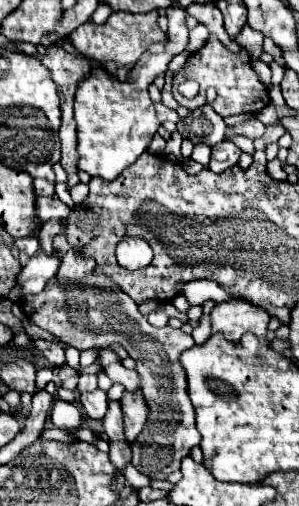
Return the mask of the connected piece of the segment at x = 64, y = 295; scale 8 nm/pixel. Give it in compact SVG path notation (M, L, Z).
M87 273L85 279L75 281L75 283L73 281L59 281L57 277L53 277L53 281L49 281L45 285L45 289L41 291L39 327L79 351L91 349L91 347L107 347L113 343L123 345L123 349L129 353L129 357L135 359L135 363L137 363L135 371L141 377L141 391L147 401L147 407L149 407L149 417L147 417L143 433L151 435L151 437L163 435L167 441L167 443L131 443L133 465L141 473L145 473L147 477L155 477L155 471L157 471L157 477L161 477L161 479L171 475L173 471L177 471L181 459L187 457L191 447L199 445L199 441L201 441L201 435L197 433L197 427L195 427L195 409L193 409L189 393L187 393L185 369L183 369L183 365L179 365L179 355L195 345L191 335L185 335L181 329L173 329L173 327L159 329L159 327L149 325L147 317L143 317L139 313L135 301L127 293L123 293L123 289L111 277L103 277L97 273Z

